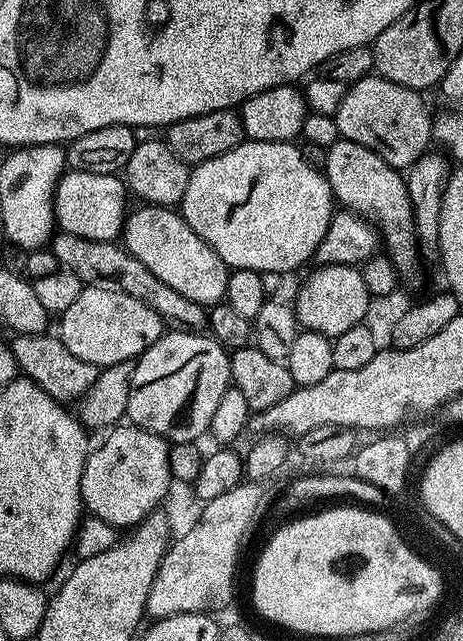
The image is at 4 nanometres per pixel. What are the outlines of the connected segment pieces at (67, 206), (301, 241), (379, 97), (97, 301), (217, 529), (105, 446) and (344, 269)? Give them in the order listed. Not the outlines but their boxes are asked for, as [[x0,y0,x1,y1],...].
[[54,171,130,241],[178,139,334,274],[335,74,434,170],[60,286,166,366],[147,482,264,621],[80,422,173,530],[294,264,374,338]]

